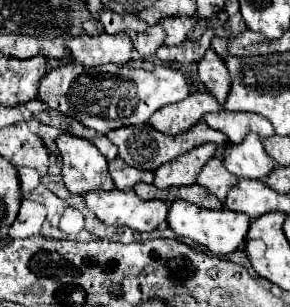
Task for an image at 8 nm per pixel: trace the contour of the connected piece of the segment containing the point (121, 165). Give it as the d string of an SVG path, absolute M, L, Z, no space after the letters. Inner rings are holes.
M120 156L108 162L108 170L110 170L110 176L112 176L118 190L128 190L138 182L152 184L152 180L154 180L154 174L150 170L130 168L130 166L126 166L126 162L122 162Z

